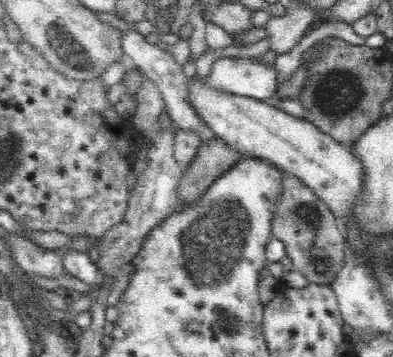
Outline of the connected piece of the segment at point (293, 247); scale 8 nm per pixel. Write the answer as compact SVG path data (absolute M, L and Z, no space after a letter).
M292 174L284 176L282 198L276 208L274 236L285 244L293 268L307 277L308 282L330 285L335 280L342 268L349 238L345 220L340 211L330 207L296 176Z

